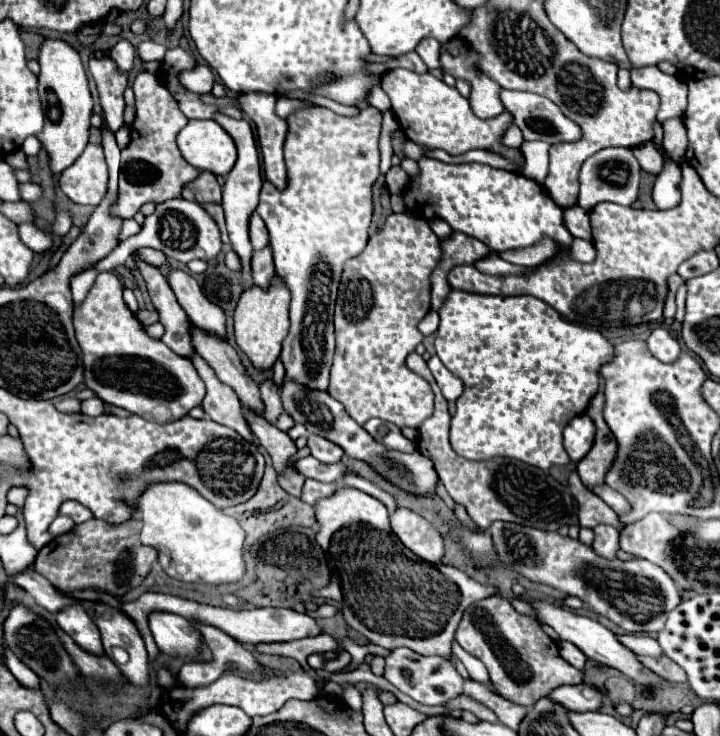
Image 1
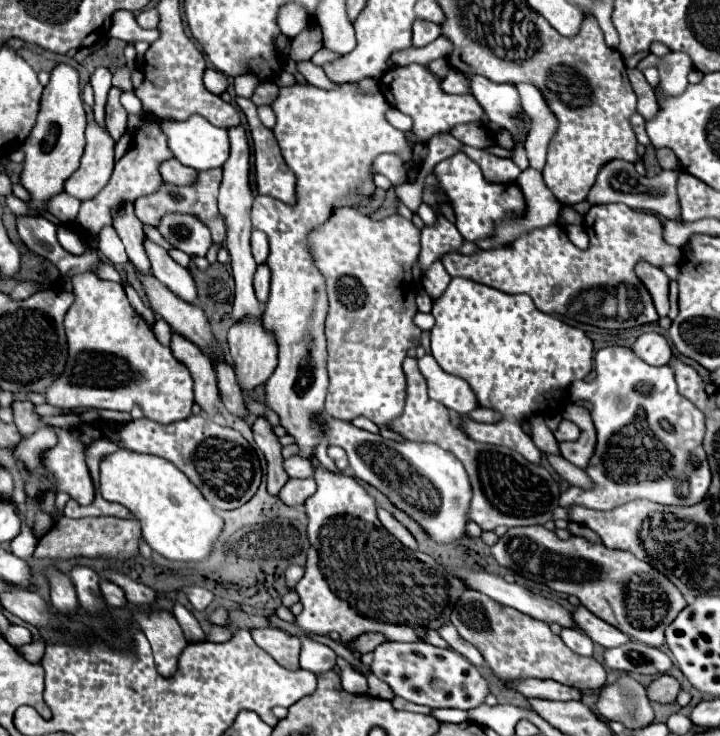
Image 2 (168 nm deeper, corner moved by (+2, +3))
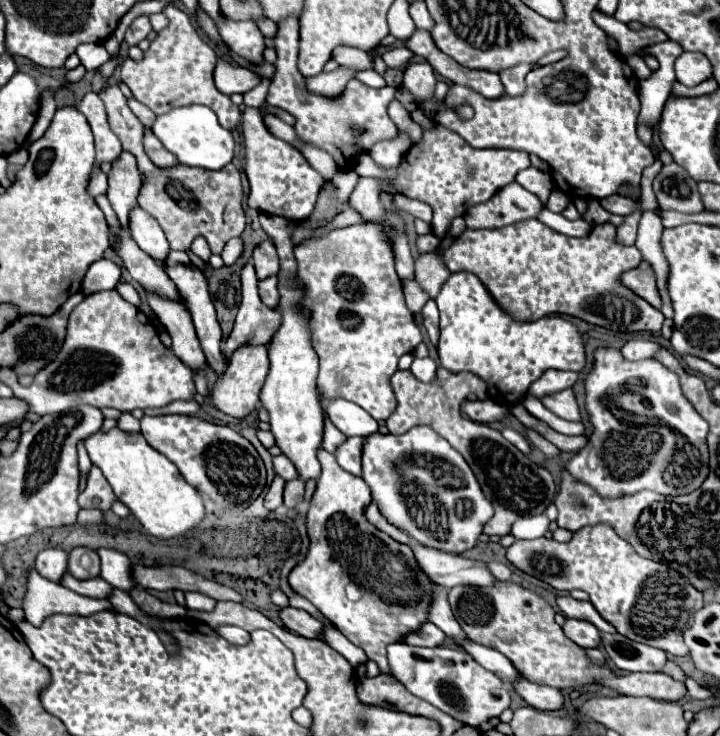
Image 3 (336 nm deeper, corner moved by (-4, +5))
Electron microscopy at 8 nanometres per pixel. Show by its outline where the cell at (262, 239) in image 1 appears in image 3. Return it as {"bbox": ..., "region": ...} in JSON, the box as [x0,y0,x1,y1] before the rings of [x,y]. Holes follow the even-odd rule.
{"bbox":[252,242,280,280],"region":[[[262,242],[260,246],[256,246],[254,254],[252,254],[252,264],[256,268],[258,280],[264,280],[268,276],[276,276],[280,270],[280,264],[278,264],[278,254],[276,254],[274,244]]]}

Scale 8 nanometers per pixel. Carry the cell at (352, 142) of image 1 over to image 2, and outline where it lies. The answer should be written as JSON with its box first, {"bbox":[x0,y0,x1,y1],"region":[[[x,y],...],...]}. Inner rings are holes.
{"bbox":[252,84,412,458],"region":[[[294,84],[288,88],[280,88],[278,98],[270,106],[274,108],[278,118],[274,126],[274,136],[280,144],[288,168],[296,174],[296,204],[290,206],[270,196],[258,194],[252,206],[252,226],[266,232],[270,240],[270,256],[266,262],[272,270],[272,288],[264,310],[264,324],[274,332],[280,346],[278,366],[266,382],[266,402],[270,410],[274,410],[280,416],[280,424],[288,430],[288,434],[296,438],[296,444],[300,446],[300,456],[310,458],[314,454],[316,444],[322,438],[322,432],[312,426],[312,418],[318,412],[322,412],[328,388],[328,370],[326,370],[328,352],[324,334],[324,322],[328,314],[328,294],[324,276],[314,264],[314,254],[310,250],[308,236],[312,230],[324,226],[338,208],[342,208],[344,198],[358,194],[358,202],[352,204],[352,208],[356,210],[366,208],[372,202],[372,194],[376,190],[372,182],[372,162],[376,156],[380,156],[382,152],[402,152],[404,160],[412,160],[412,152],[406,148],[404,132],[392,128],[386,122],[384,110],[390,104],[386,104],[386,98],[380,92],[360,94],[356,92],[354,86],[348,84],[344,84],[338,90],[322,90],[310,84]]]}

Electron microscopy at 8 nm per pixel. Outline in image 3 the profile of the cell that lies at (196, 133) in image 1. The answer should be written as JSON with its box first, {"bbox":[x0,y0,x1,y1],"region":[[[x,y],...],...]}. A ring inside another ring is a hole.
{"bbox":[152,106,234,170],"region":[[[184,106],[174,108],[168,114],[162,114],[152,124],[152,132],[164,144],[168,152],[172,152],[180,164],[198,166],[206,170],[220,170],[234,158],[234,138],[230,130],[222,128],[216,122],[216,114],[206,106]]]}

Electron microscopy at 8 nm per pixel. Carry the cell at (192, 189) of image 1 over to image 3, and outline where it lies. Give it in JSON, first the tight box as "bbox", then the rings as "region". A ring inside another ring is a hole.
{"bbox":[144,128,178,168],"region":[[[144,128],[144,152],[160,168],[170,168],[170,166],[178,164],[176,158],[172,158],[172,154],[168,154],[168,150],[164,150],[164,146],[158,142],[158,138],[152,134],[150,128]]]}

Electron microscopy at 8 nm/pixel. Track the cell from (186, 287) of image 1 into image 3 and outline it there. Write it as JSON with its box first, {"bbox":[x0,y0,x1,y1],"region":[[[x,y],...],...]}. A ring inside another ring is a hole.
{"bbox":[128,206,170,264],"region":[[[134,206],[130,210],[130,222],[128,222],[130,234],[136,240],[136,244],[150,254],[158,264],[164,264],[164,258],[170,250],[164,232],[160,228],[160,224],[156,222],[156,218],[152,218],[150,214],[146,214],[140,206]]]}

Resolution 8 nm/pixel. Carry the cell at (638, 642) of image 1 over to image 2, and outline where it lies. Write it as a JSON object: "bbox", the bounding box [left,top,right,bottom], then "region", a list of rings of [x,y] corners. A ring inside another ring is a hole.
{"bbox":[574,606,630,648],"region":[[[580,606],[576,612],[574,612],[574,618],[578,620],[578,626],[598,644],[602,644],[604,648],[616,648],[616,646],[622,646],[622,644],[628,644],[630,638],[620,632],[618,628],[614,628],[612,624],[600,620],[598,616],[594,616],[590,610],[586,610],[584,606]]]}

